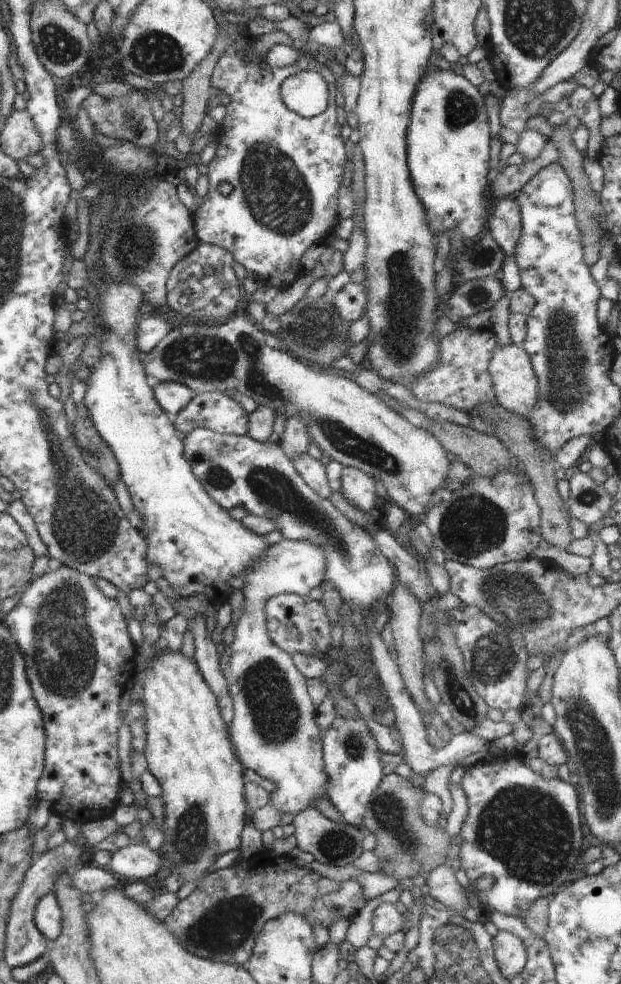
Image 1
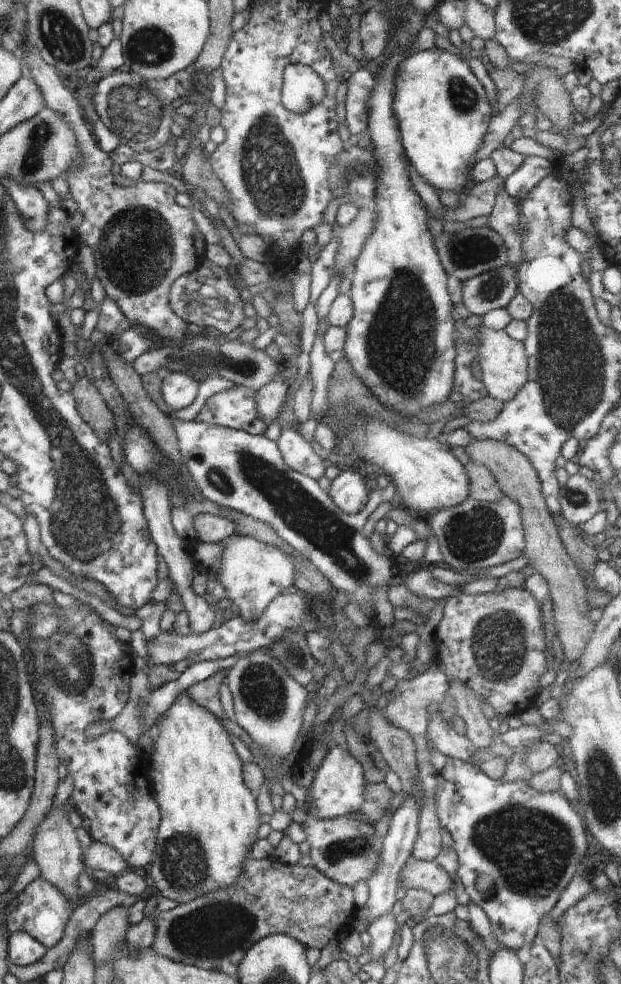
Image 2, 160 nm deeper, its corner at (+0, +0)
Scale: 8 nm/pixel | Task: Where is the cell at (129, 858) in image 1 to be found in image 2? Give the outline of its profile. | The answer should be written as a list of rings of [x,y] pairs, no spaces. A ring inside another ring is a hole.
[[[94,841],[91,846],[83,849],[83,863],[90,872],[94,870],[106,870],[110,875],[117,876],[126,870],[130,870],[127,862],[107,844]]]

